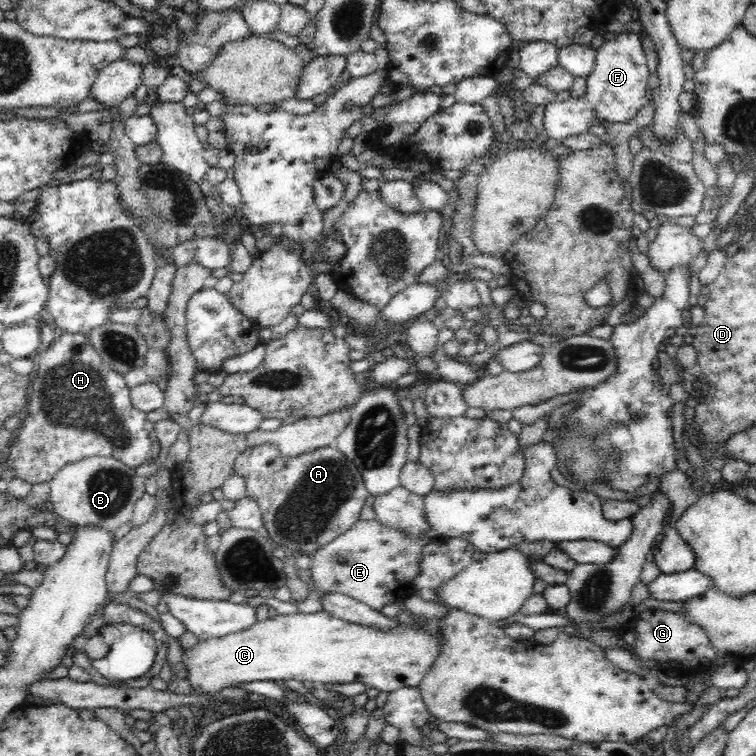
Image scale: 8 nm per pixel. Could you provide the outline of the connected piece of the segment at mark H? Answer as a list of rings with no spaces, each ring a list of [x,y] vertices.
[[[64,332],[34,358],[38,368],[28,402],[30,416],[6,460],[16,478],[31,485],[49,483],[60,470],[86,458],[112,458],[132,469],[154,460],[157,447],[144,430],[147,416],[133,406],[124,374],[104,362],[85,335]]]

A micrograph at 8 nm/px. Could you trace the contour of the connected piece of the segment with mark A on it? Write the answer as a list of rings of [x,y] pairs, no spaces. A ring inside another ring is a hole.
[[[262,444],[262,446],[256,446],[255,448],[247,448],[245,452],[240,454],[240,457],[234,464],[234,473],[244,477],[247,496],[253,498],[259,506],[260,512],[262,512],[263,525],[269,535],[269,540],[274,546],[283,548],[286,553],[289,554],[313,554],[317,550],[320,550],[323,546],[326,546],[332,540],[338,538],[338,536],[344,535],[356,522],[360,521],[361,510],[365,505],[366,498],[368,498],[368,489],[364,484],[364,477],[362,477],[361,471],[356,467],[356,464],[349,460],[336,446],[326,446],[312,452],[300,454],[298,458],[285,458],[280,450],[272,444]]]

